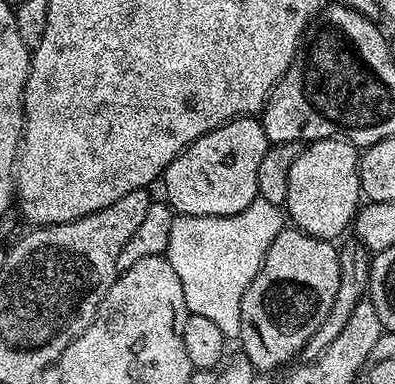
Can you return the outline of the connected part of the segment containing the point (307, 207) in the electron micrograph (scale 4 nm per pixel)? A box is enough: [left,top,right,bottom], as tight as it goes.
[286,138,361,241]

